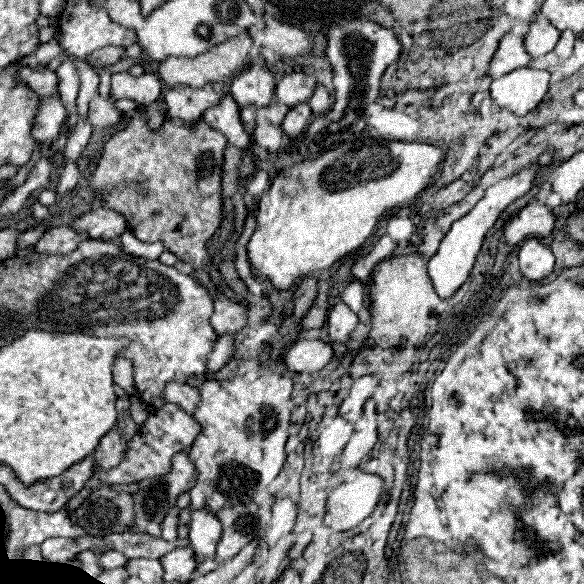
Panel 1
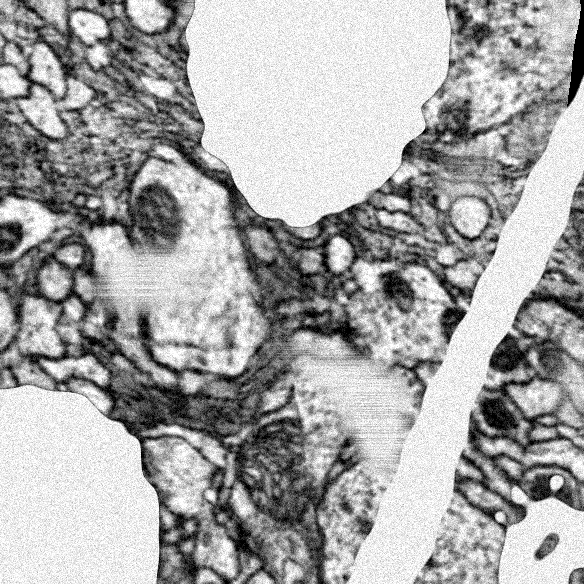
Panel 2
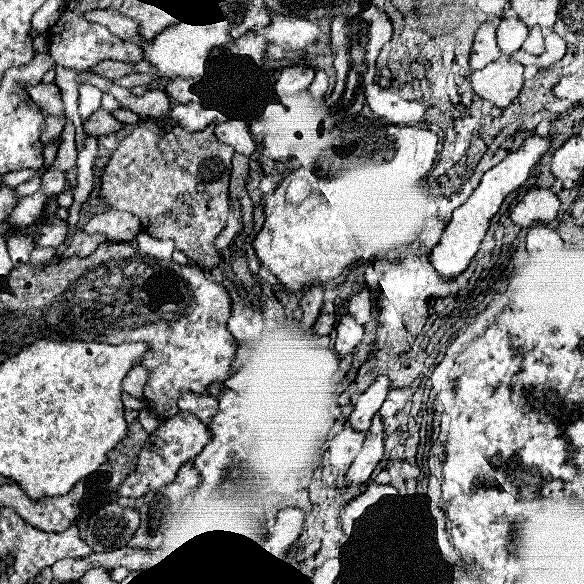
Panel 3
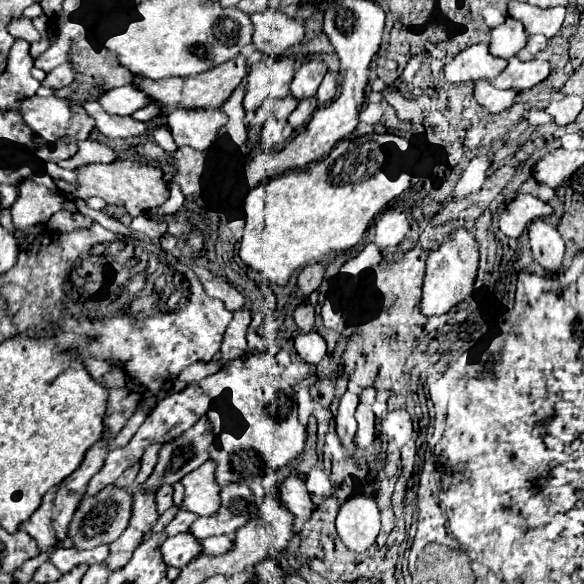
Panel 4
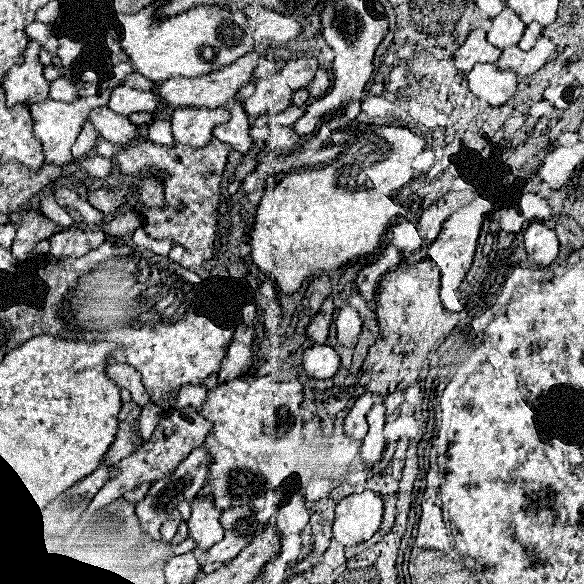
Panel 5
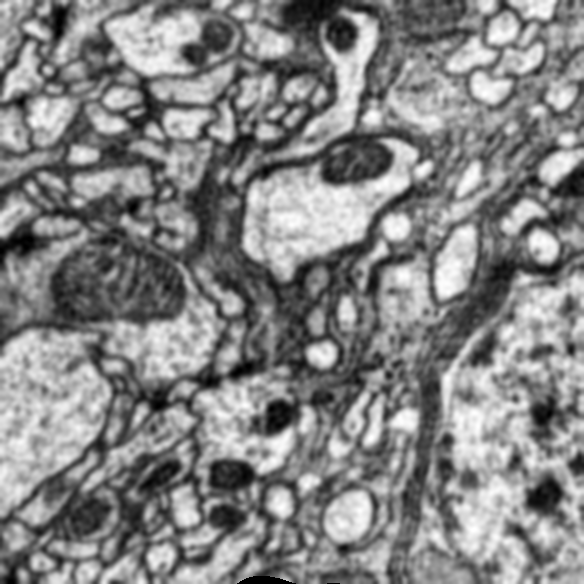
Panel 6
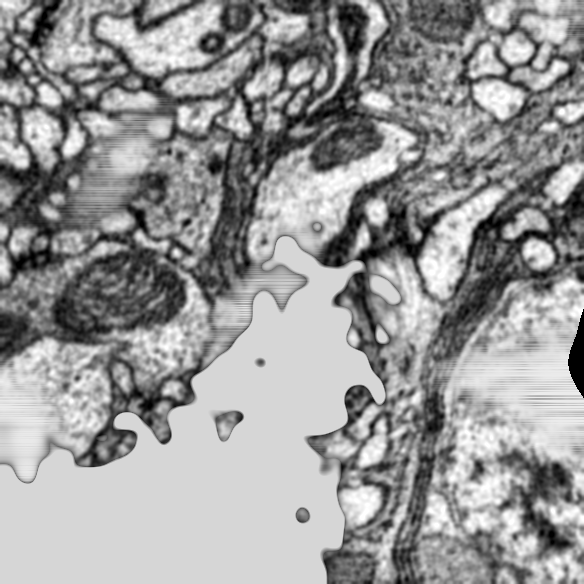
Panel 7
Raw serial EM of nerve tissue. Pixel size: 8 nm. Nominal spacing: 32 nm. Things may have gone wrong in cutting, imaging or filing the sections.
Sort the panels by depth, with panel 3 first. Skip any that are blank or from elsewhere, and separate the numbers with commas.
3, 1, 7, 5, 6, 4, 2

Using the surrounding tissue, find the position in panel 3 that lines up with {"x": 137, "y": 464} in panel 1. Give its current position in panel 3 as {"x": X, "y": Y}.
{"x": 143, "y": 474}

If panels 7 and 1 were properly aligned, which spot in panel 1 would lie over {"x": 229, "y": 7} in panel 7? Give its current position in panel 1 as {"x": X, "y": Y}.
{"x": 215, "y": 0}

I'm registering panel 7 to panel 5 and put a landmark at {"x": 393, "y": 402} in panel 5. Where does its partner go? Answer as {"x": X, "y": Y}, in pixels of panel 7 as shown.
{"x": 398, "y": 408}

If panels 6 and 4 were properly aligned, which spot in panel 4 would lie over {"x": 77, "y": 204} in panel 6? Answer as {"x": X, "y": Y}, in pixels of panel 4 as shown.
{"x": 94, "y": 202}

